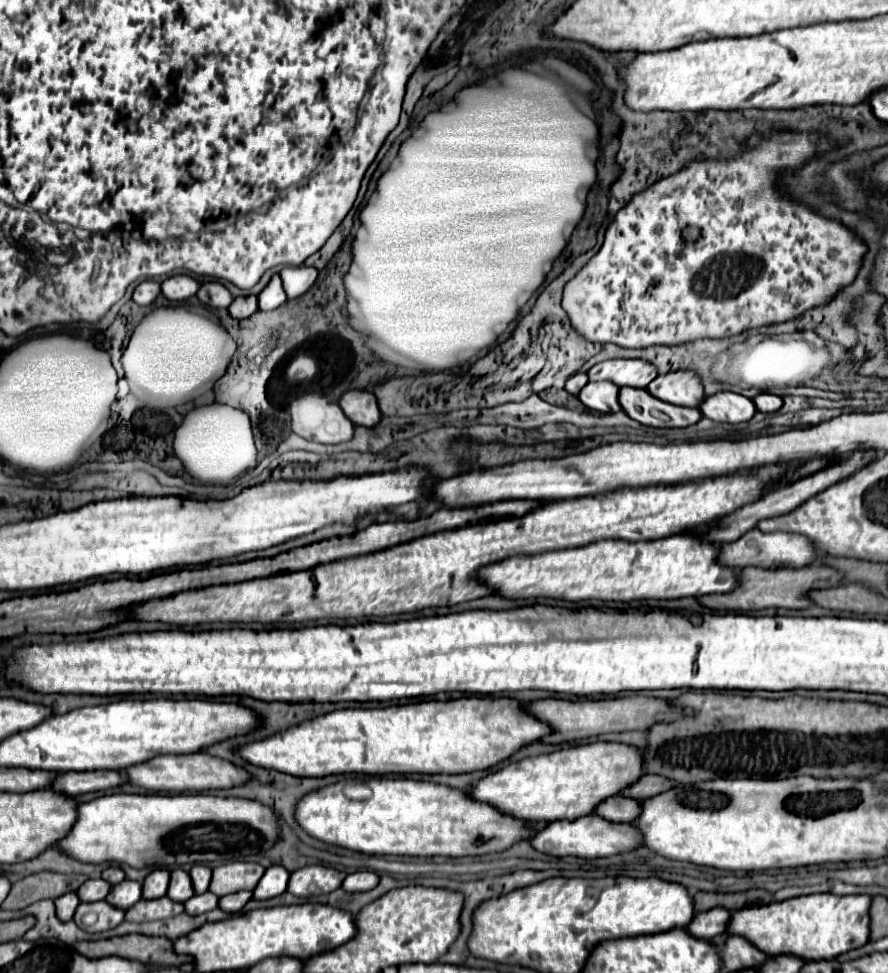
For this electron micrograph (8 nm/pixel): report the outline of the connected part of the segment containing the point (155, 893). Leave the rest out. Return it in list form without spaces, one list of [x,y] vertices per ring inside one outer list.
[[[154,870],[146,876],[144,886],[142,886],[142,898],[152,900],[152,898],[162,898],[168,892],[168,882],[170,882],[170,872],[168,870]]]

